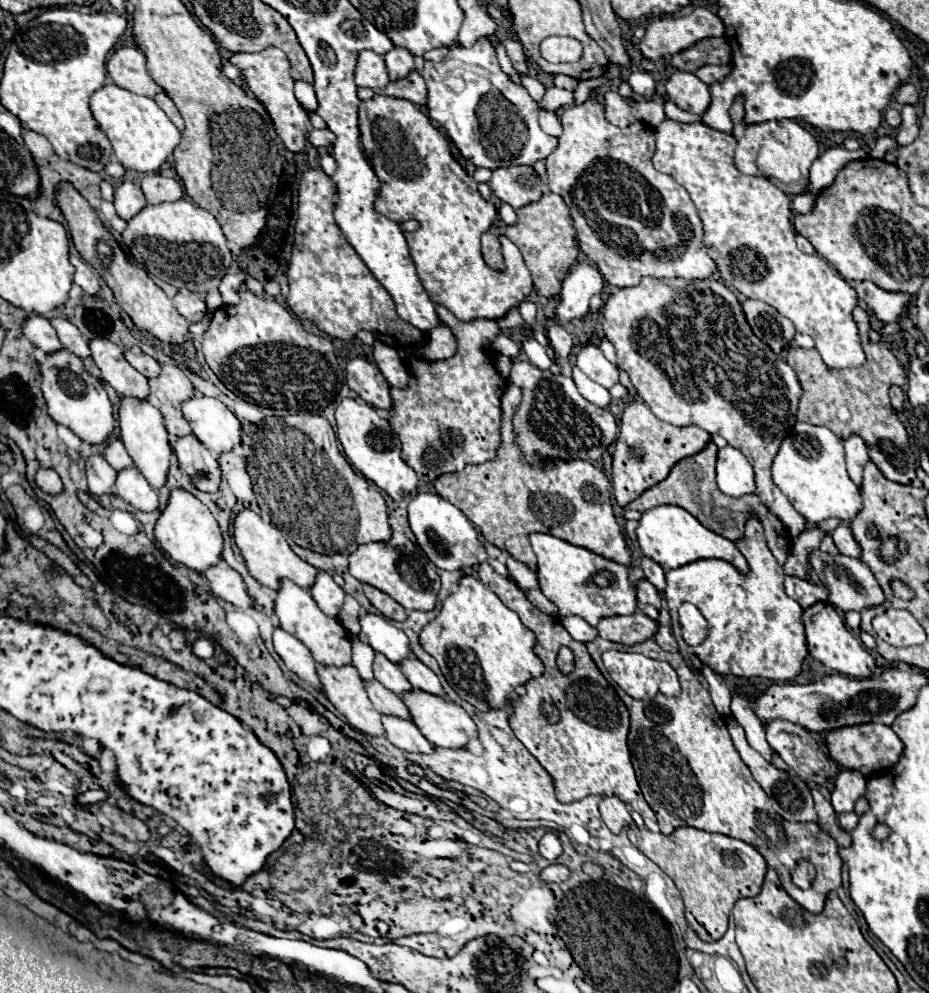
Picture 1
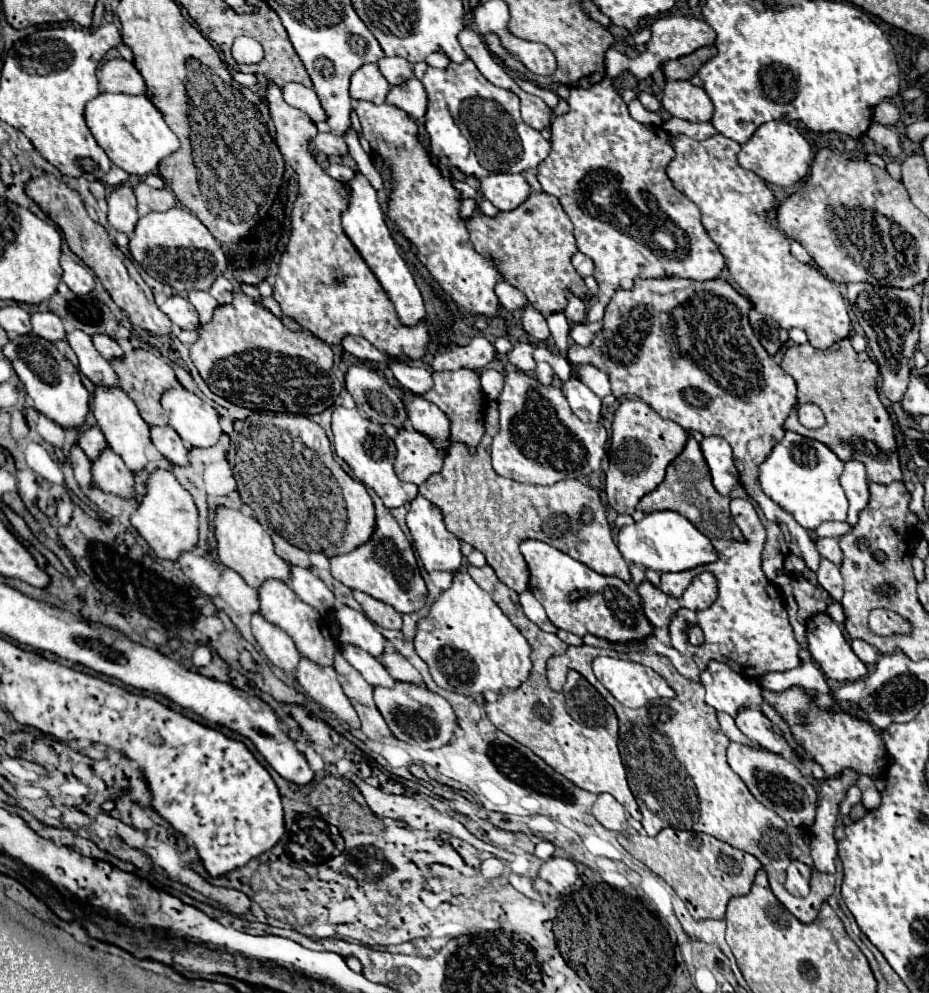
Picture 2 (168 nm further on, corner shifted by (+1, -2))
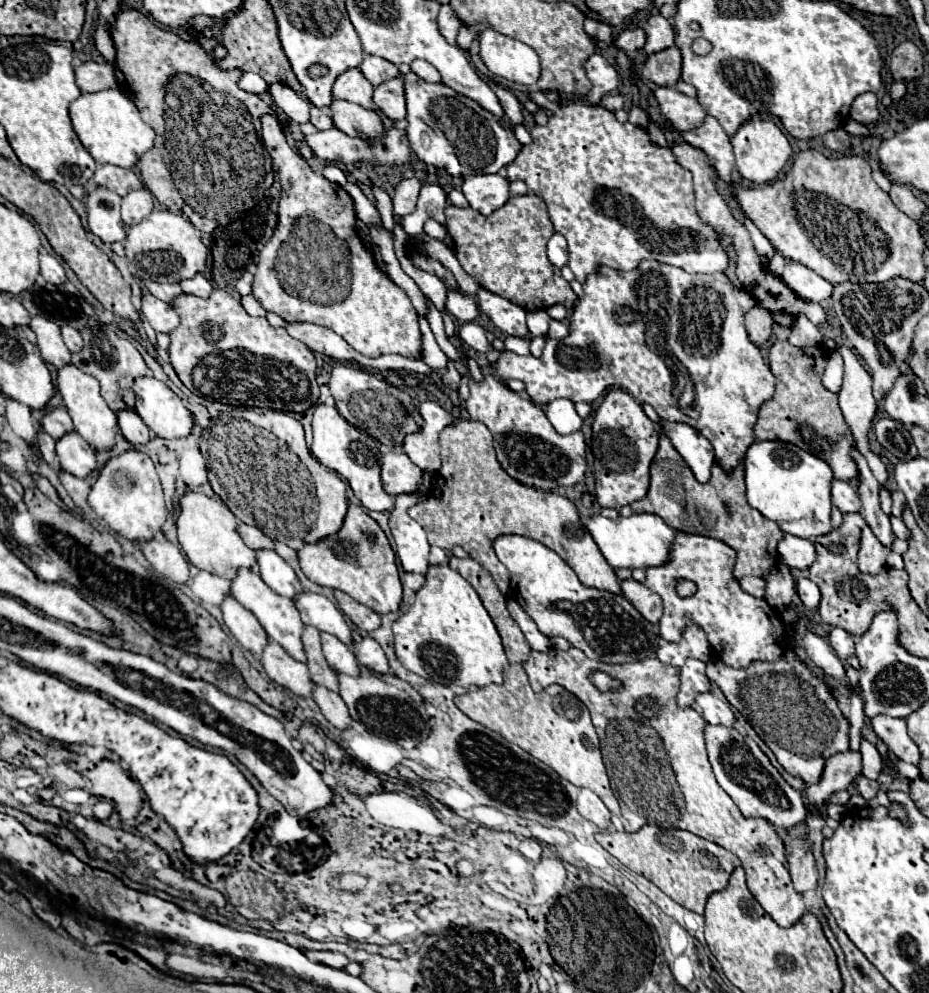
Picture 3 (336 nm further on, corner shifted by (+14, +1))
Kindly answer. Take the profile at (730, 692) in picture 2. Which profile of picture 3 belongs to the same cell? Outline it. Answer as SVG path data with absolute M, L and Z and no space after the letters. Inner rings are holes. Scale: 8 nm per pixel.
M686 659L684 667L680 669L680 693L678 693L678 705L680 707L690 707L694 705L694 697L698 693L710 691L710 681L706 677L706 663L696 661L696 659Z

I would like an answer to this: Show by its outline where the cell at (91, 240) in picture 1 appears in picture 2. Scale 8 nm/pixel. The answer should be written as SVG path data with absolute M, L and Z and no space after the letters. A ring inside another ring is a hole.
M41 174L27 182L27 194L63 230L63 236L65 236L71 252L75 252L97 274L97 278L101 280L105 290L111 294L113 302L129 316L129 322L133 326L143 328L155 336L171 336L173 322L155 304L151 288L145 284L145 280L137 272L131 274L127 270L127 266L123 262L123 252L115 246L115 242L105 232L105 228L99 222L89 218L87 210L83 206L83 200L75 190L71 190L65 182L57 180L53 174Z

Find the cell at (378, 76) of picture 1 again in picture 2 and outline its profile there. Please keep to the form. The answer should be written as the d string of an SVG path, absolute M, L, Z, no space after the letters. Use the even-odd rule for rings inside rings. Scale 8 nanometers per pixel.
M363 64L351 76L351 98L369 100L373 104L383 104L389 92L389 82L381 74L377 64Z

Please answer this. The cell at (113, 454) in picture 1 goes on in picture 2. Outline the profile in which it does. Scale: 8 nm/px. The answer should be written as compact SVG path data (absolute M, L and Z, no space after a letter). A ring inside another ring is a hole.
M87 428L79 436L79 446L91 460L95 460L107 448L107 440L103 438L103 432L99 428Z

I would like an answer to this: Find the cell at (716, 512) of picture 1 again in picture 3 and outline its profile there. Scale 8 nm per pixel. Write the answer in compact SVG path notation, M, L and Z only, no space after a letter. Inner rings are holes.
M662 435L650 467L648 495L646 499L632 503L632 509L636 513L658 515L676 531L714 537L730 545L738 553L734 565L734 579L740 579L744 575L766 577L770 573L770 567L774 567L778 561L776 545L784 537L784 533L774 521L768 521L748 505L742 461L730 473L716 463L712 467L712 477L706 483L698 483L690 467L684 465L684 459Z

